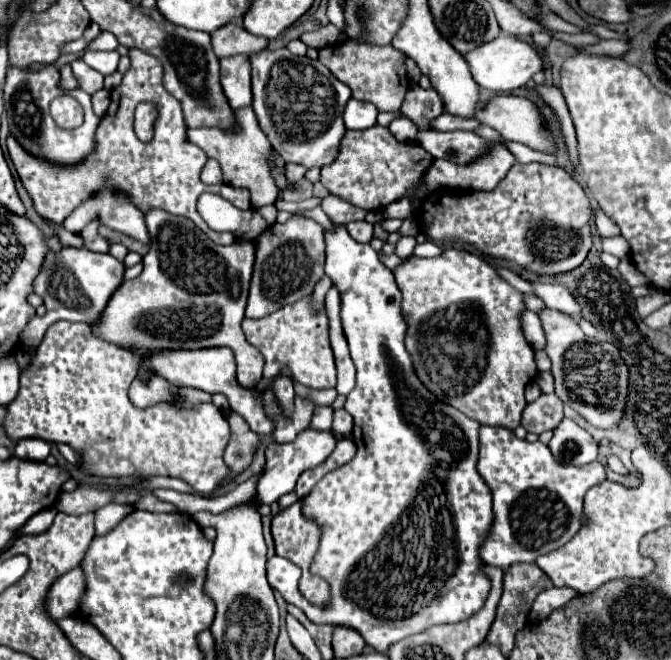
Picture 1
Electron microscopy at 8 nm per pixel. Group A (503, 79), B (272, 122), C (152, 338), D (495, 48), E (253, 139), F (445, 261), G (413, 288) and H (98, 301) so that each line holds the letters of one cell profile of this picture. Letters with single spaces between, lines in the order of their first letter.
A D
B
C
E
F G
H

